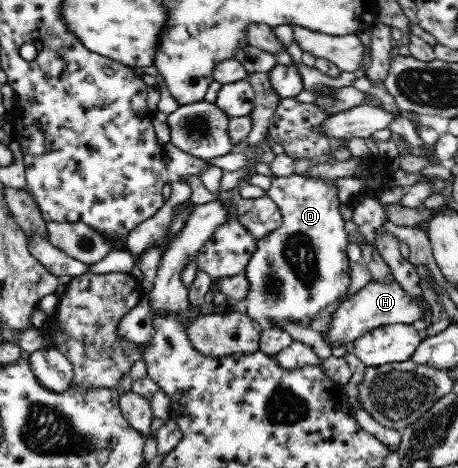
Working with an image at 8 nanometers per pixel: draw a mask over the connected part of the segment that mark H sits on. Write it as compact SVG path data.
M374 279L366 284L357 294L349 296L340 307L332 314L332 324L328 332L328 340L324 340L333 348L334 343L347 345L349 342L358 340L366 332L379 327L392 324L410 324L422 321L425 308L419 304L419 300L411 298L403 290L401 284L395 279L394 282L376 282Z

